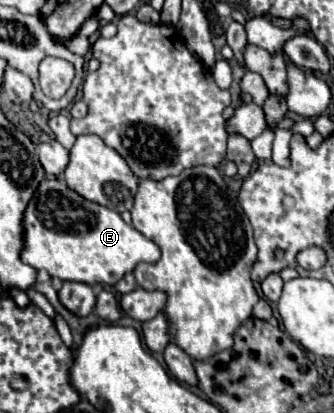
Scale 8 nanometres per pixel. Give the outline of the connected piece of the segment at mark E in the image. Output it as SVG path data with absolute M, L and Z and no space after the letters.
M58 178L40 182L28 202L22 224L24 244L20 258L60 280L114 286L138 262L156 262L160 258L160 248L126 224L116 210L88 202Z

